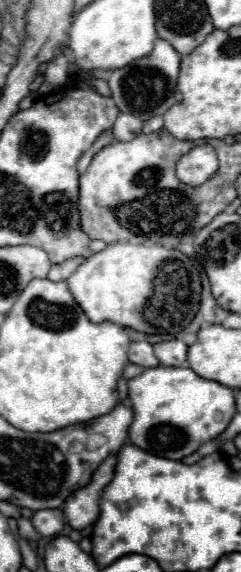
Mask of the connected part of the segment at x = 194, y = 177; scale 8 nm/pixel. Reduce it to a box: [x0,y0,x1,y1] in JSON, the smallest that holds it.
[176,145,216,185]

